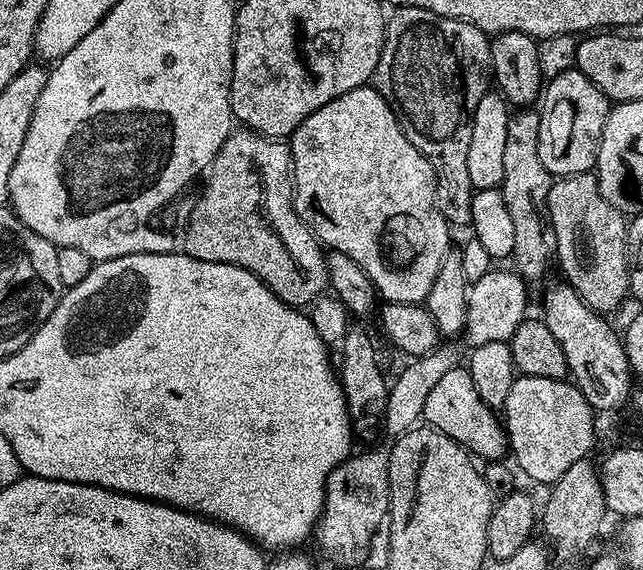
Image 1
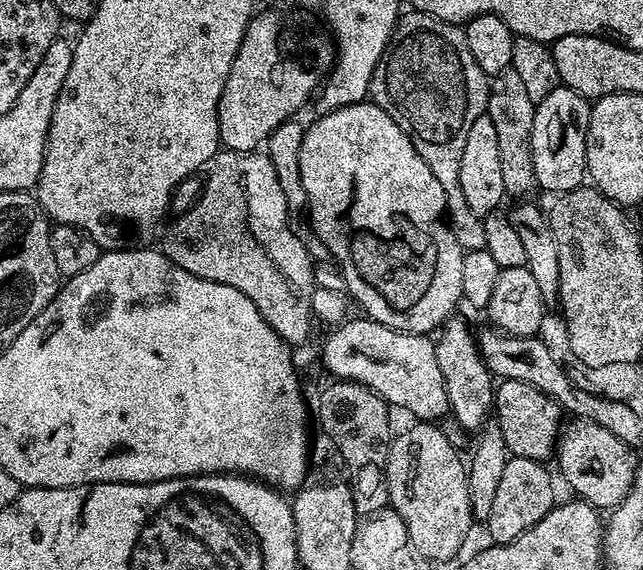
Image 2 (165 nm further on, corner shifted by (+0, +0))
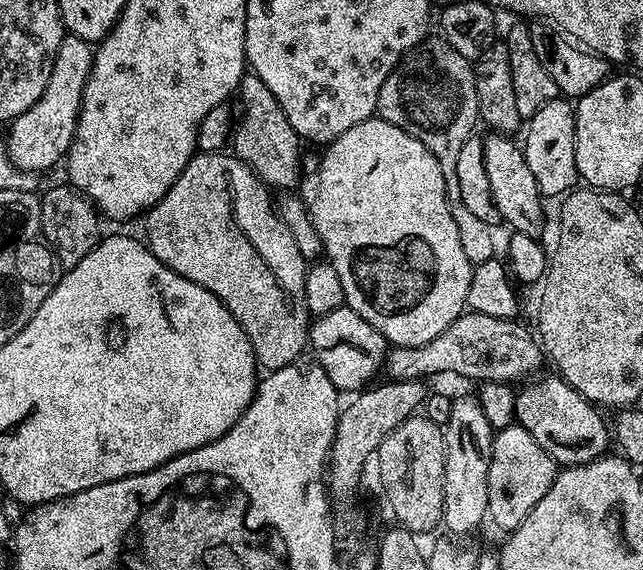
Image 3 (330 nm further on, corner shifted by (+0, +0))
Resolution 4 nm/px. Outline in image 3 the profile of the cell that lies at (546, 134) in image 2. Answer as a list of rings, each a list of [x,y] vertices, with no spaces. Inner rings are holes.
[[[557,98],[546,102],[538,114],[534,114],[526,124],[522,147],[526,166],[538,182],[541,197],[563,197],[577,187],[576,159],[574,158],[574,138],[576,137],[576,109],[567,99]]]

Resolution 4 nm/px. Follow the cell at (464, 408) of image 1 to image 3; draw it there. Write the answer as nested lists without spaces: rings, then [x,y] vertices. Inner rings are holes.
[[[337,306],[330,314],[315,317],[310,324],[310,344],[311,340],[311,355],[326,370],[326,378],[344,394],[355,394],[377,379],[376,372],[378,376],[383,369],[384,355],[390,347],[378,329],[347,306]]]

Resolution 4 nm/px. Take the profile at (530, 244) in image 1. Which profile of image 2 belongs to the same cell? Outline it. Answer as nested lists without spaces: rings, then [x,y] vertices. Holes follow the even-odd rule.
[[[512,67],[502,74],[491,77],[488,90],[488,106],[486,114],[490,122],[494,122],[494,131],[498,134],[498,155],[502,161],[502,182],[505,193],[509,197],[524,198],[531,188],[537,187],[534,174],[534,158],[532,157],[532,131],[534,130],[534,114],[536,104],[530,102],[524,84]]]

